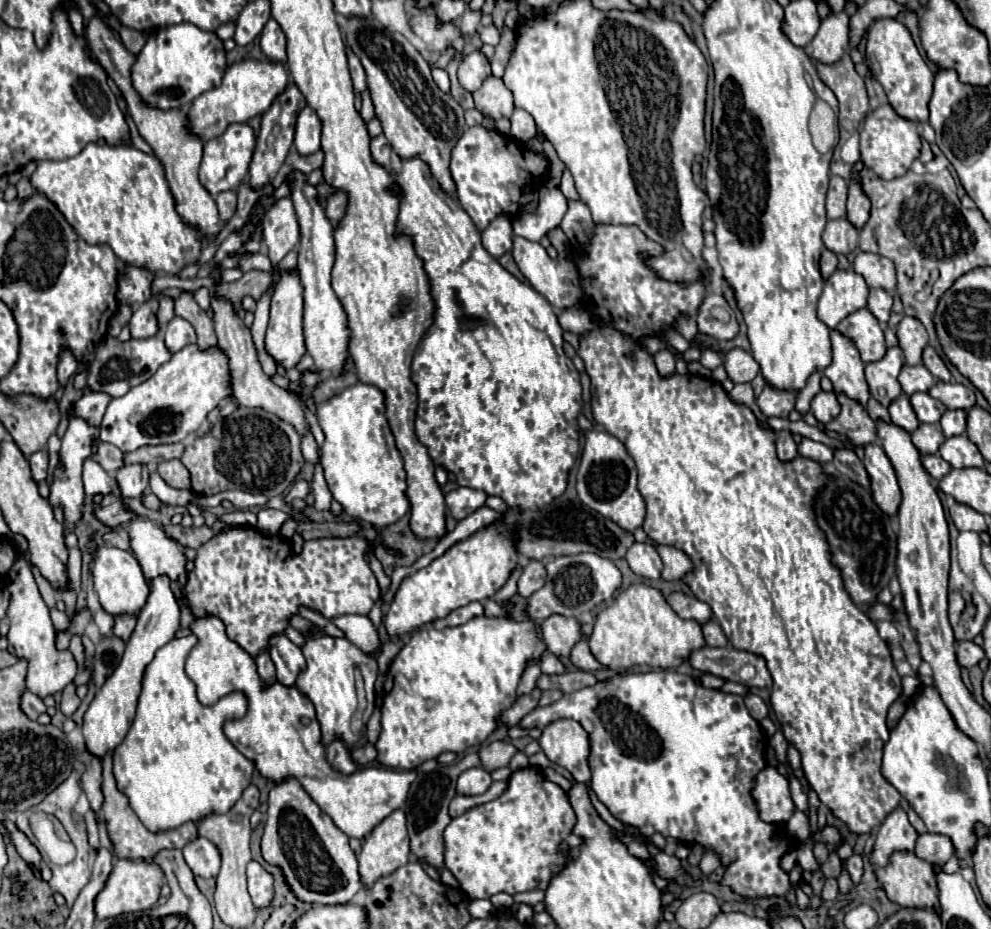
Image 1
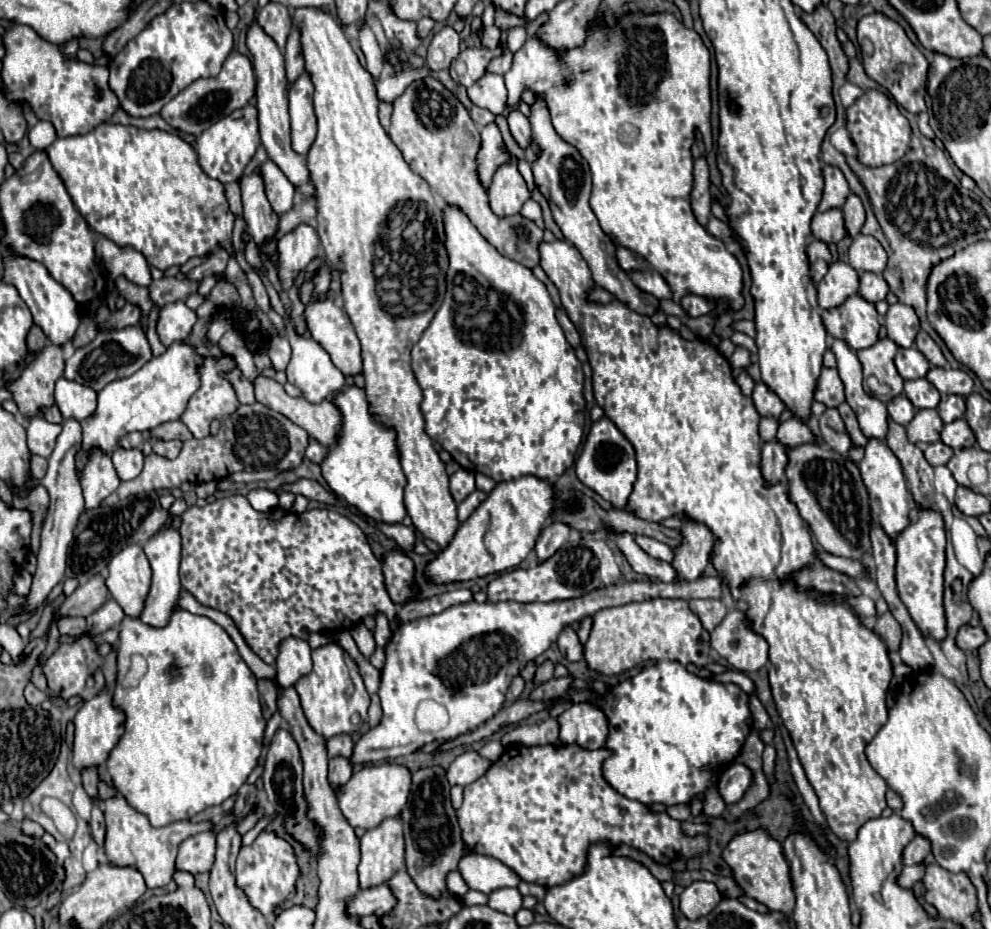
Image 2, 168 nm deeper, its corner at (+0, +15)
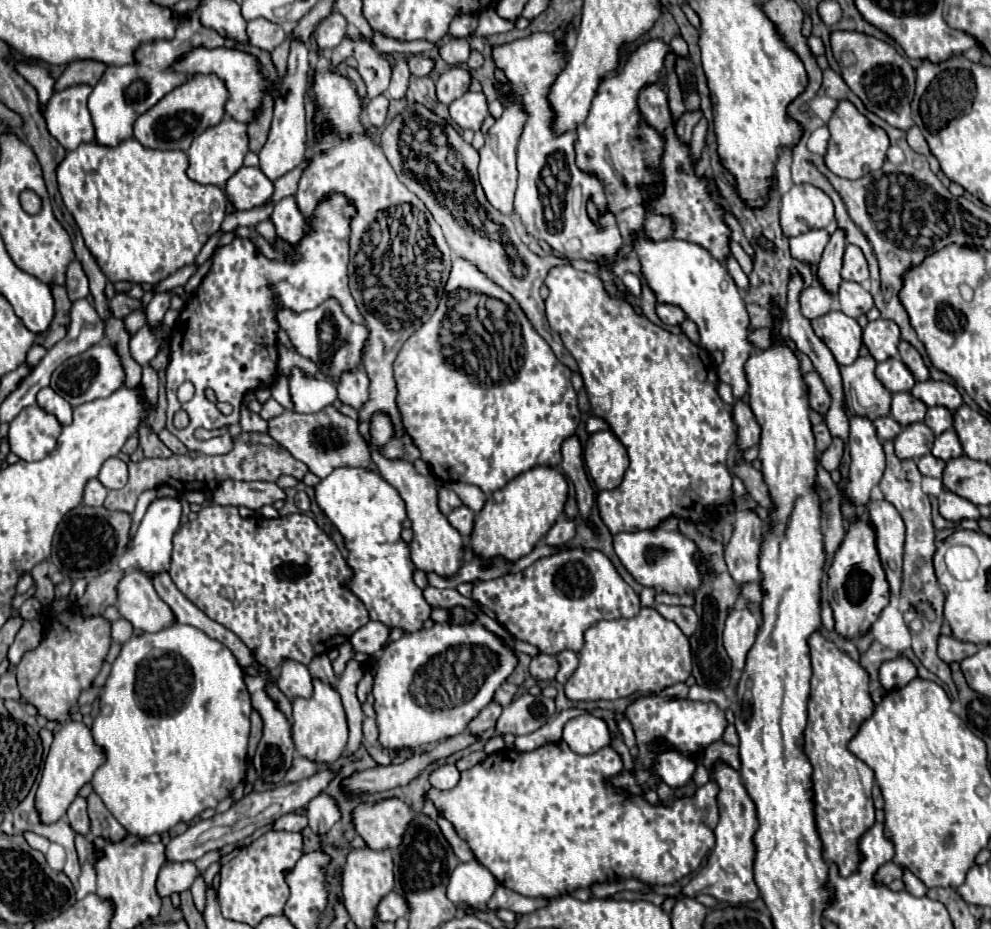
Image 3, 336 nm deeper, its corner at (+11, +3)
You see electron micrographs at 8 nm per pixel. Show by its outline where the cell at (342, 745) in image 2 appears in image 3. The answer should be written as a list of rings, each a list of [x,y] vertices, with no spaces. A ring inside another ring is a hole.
[[[296,755],[294,763],[290,767],[290,773],[286,773],[286,779],[288,781],[300,781],[300,779],[306,779],[306,777],[314,775],[318,769],[320,769],[318,763],[310,761],[310,759],[302,757],[302,755]]]

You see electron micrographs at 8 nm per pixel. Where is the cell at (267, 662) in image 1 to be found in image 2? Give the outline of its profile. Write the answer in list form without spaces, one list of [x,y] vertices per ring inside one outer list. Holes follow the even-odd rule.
[[[259,679],[259,695],[261,695],[261,707],[263,707],[263,717],[271,719],[273,713],[277,711],[277,689],[273,681]]]

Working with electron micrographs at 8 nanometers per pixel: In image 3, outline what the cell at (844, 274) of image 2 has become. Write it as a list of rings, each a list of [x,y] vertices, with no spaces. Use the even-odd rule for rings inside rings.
[[[822,285],[806,287],[802,291],[802,315],[810,321],[826,315],[832,309],[832,299],[834,299],[834,295],[830,291],[826,291]]]

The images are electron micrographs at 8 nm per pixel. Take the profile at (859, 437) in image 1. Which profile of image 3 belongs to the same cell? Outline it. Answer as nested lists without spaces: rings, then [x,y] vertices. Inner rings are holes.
[[[834,437],[830,449],[826,449],[826,453],[820,455],[820,461],[826,471],[834,471],[834,469],[838,469],[842,455],[844,455],[844,441],[840,437]]]

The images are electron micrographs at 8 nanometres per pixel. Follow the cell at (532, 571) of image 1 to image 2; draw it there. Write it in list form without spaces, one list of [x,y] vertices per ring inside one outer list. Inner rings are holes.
[[[547,523],[539,535],[539,541],[535,545],[535,555],[539,561],[549,559],[569,537],[569,525],[561,523]]]

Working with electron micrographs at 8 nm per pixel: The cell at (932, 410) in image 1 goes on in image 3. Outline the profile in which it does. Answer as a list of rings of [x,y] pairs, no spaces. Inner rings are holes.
[[[894,393],[892,395],[892,411],[890,415],[902,425],[910,425],[910,423],[918,423],[924,421],[926,415],[926,405],[922,401],[918,401],[912,393]]]

